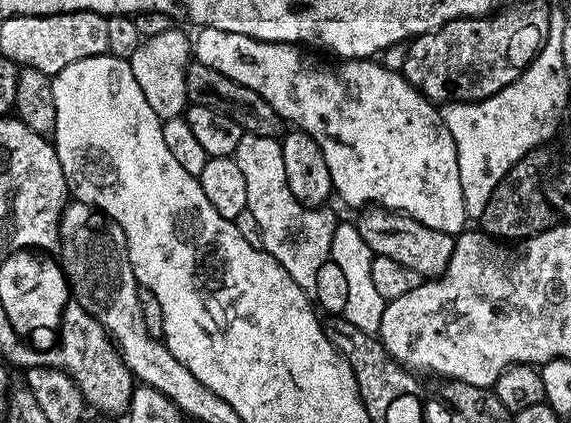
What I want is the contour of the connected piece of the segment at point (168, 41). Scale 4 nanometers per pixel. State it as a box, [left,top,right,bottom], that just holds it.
[127,27,191,119]

